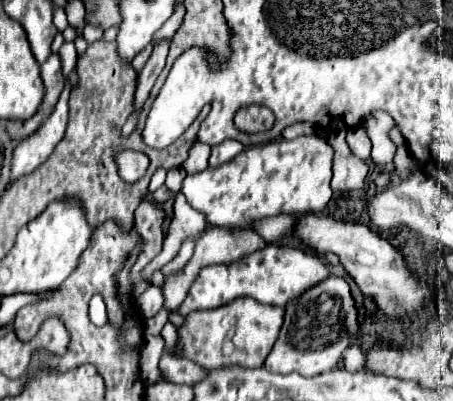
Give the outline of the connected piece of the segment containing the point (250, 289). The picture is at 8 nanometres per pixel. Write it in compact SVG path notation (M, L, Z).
M267 244L263 250L257 250L255 254L249 254L247 258L241 258L239 262L209 264L203 270L199 270L195 282L191 284L187 298L179 306L179 312L185 316L193 310L219 308L241 296L257 298L263 304L285 306L289 300L297 298L307 288L315 286L317 282L325 280L327 276L329 276L329 268L321 262L321 258L317 254L301 250L301 248Z

